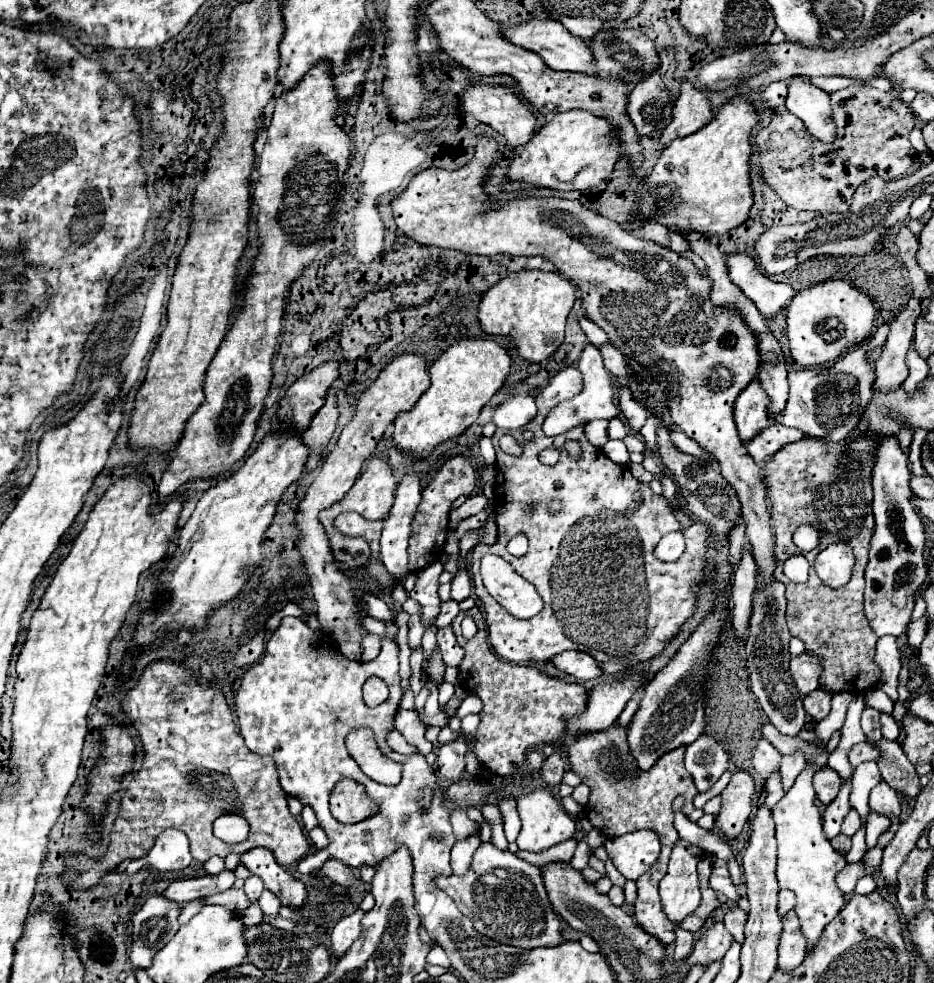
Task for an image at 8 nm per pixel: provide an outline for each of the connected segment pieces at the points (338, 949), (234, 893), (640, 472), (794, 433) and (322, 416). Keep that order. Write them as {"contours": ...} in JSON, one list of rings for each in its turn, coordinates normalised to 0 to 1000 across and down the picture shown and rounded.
{"contours":[[[[380,926],[376,932],[369,932],[367,936],[361,938],[361,942],[357,944],[354,950],[354,968],[359,973],[365,973],[374,966],[374,962],[382,956],[382,952],[387,950],[387,934],[389,934],[389,926]]],[[[243,905],[243,907],[237,907],[237,909],[230,909],[230,911],[222,911],[219,914],[222,920],[234,920],[234,922],[241,922],[245,924],[247,928],[254,928],[258,930],[262,924],[264,924],[264,911],[260,905]]],[[[673,472],[673,478],[676,478],[676,482],[678,482],[684,490],[688,490],[688,492],[693,492],[693,490],[697,490],[697,488],[708,488],[708,486],[712,484],[712,480],[697,482],[697,480],[693,480],[686,472]]],[[[828,431],[828,433],[821,433],[819,439],[813,442],[813,446],[808,444],[806,450],[802,450],[800,460],[802,460],[802,464],[808,470],[819,470],[823,464],[828,464],[830,460],[834,460],[843,452],[855,450],[860,446],[862,446],[862,442],[858,437],[840,435],[838,431]]],[[[354,395],[346,415],[335,423],[331,437],[327,437],[327,442],[322,444],[327,454],[331,454],[331,458],[333,458],[331,466],[329,466],[329,474],[327,474],[331,480],[346,466],[346,460],[348,460],[357,439],[359,439],[361,423],[363,423],[363,419],[361,419],[361,411],[359,411],[359,395]]]]}

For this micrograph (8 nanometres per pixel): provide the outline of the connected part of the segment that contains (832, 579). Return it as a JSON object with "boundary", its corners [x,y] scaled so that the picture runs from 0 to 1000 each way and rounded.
{"boundary":[[[905,551],[888,553],[883,560],[877,562],[873,570],[875,586],[890,598],[905,596],[911,588],[914,576],[913,557]]]}

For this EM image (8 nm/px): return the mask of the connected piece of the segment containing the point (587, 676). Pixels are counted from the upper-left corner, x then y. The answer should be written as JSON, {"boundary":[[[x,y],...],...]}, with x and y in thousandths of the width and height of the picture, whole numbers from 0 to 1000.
{"boundary":[[[603,663],[603,665],[592,667],[588,673],[594,680],[599,680],[601,684],[605,684],[618,692],[635,692],[643,686],[639,673],[626,663]]]}

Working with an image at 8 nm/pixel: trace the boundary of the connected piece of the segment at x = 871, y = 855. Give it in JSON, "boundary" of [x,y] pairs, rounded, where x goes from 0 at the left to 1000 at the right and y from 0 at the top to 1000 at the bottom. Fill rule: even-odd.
{"boundary":[[[941,860],[937,863],[930,864],[930,867],[926,869],[924,877],[926,877],[926,888],[928,891],[935,891],[935,887],[942,883],[945,871],[945,863]]]}

